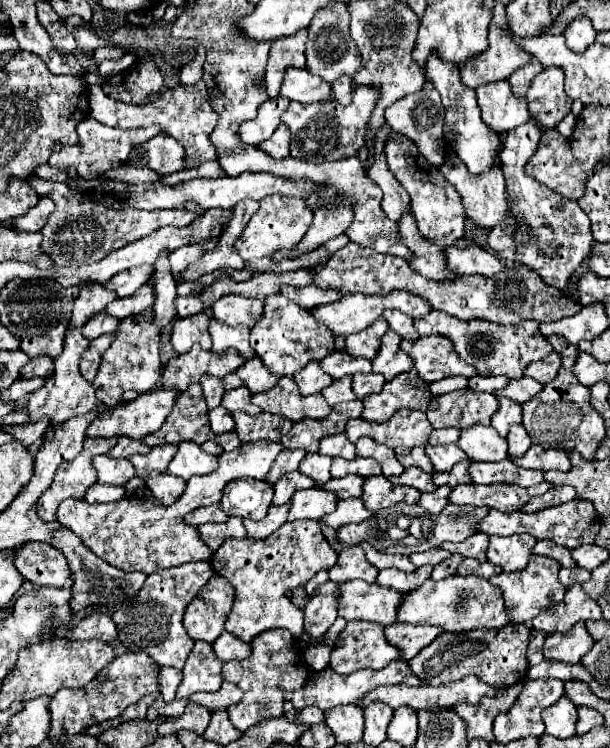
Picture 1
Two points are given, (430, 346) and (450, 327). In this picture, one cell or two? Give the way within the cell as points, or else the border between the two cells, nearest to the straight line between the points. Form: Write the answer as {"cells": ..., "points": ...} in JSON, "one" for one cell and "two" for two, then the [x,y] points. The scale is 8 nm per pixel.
{"cells":"two","points":[[419,337],[433,335],[446,337],[454,345],[456,354],[464,362],[474,366],[477,370],[477,375]]}

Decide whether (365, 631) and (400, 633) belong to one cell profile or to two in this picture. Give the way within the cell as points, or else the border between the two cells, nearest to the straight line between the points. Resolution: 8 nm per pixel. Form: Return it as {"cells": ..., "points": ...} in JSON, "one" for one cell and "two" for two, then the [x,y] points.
{"cells":"two","points":[[385,627],[385,637],[390,642],[392,642],[395,647],[398,647],[399,651],[401,651],[401,657],[399,657],[398,660]]}

